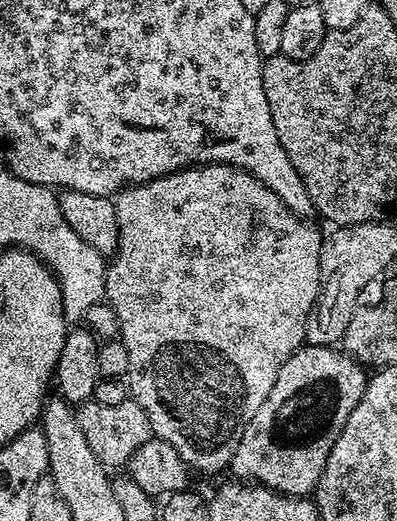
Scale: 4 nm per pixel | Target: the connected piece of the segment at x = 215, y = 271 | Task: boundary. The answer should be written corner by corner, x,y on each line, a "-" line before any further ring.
213,162
205,166
188,166
184,169
176,170
173,174
161,176
157,180
149,180
140,186
129,186
114,195
113,201
117,208
117,222
119,224
119,251
115,253
114,258
110,259
107,268
107,292
105,298
113,308
113,312
117,312
119,338
129,352
129,368
127,369
126,377
129,379
130,397
143,409
145,416
149,416
152,435
156,439
171,444
188,468
192,471
200,470
203,474
215,474
218,470
226,471
237,452
237,444
241,444
241,436
245,432
249,420
253,420
253,416
257,416
257,408
261,408
261,404
265,404
265,396
269,396
269,388
273,388
273,380
277,380
277,372
281,368
281,364
285,360
289,360
289,356
293,356
293,352
304,345
307,336
307,321
311,319
311,311
315,309
315,304
319,300
319,288
321,285
319,253
323,247
323,238
307,223
307,220
304,220
289,208
285,208
285,204
281,204
281,200
277,200
277,196
273,192
269,192
269,188
265,188
265,184
261,184
261,180
257,180
249,172
240,170
237,166
225,166
222,162

